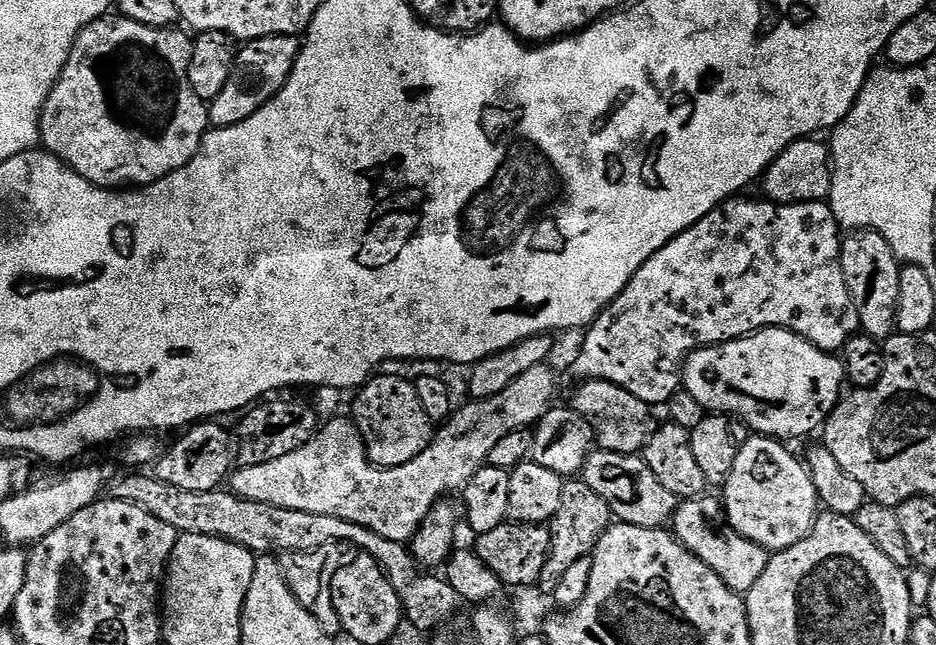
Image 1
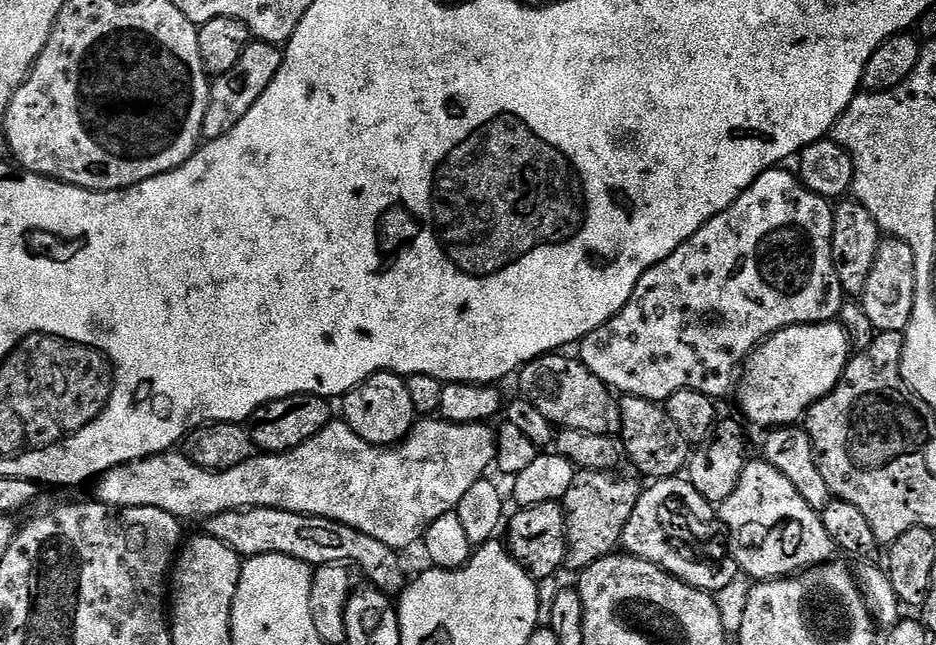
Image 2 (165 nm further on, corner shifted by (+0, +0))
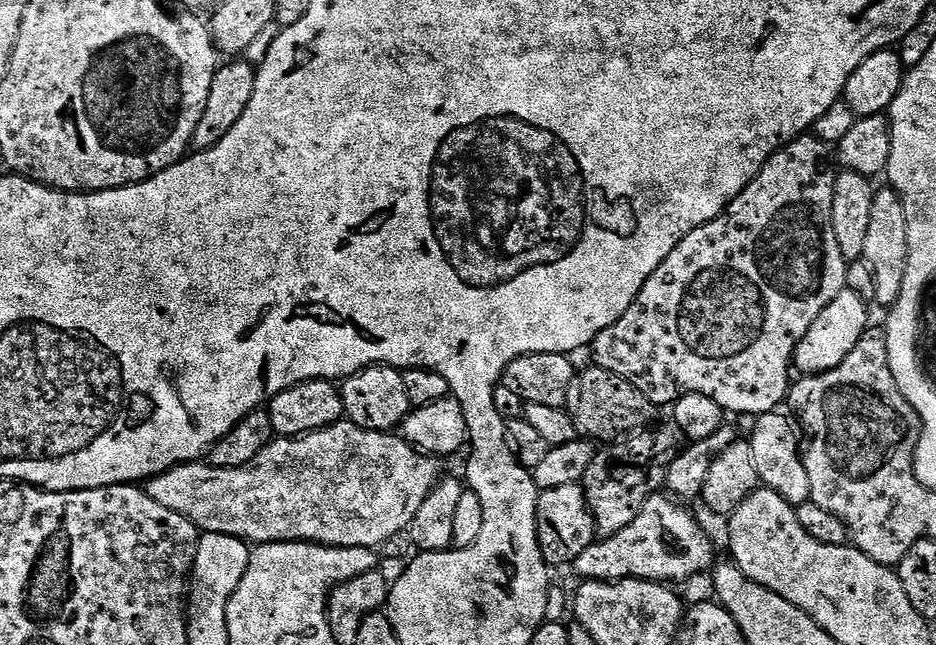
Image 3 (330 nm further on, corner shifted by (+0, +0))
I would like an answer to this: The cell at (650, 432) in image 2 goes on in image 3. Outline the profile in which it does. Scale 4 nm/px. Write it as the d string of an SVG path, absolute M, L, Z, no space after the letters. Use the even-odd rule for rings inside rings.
M589 366L585 372L579 373L575 381L570 415L577 433L589 441L615 442L631 433L647 429L656 412L658 412L657 405L652 404L650 398L642 394L642 390L630 386L626 378L610 374L610 370Z

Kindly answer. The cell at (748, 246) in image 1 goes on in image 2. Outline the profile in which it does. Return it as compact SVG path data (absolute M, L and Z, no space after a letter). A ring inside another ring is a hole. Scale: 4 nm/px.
M777 166L771 168L769 172L763 172L729 208L707 220L691 238L682 242L682 246L678 246L678 250L674 250L674 254L670 254L662 262L646 270L638 286L634 286L632 296L626 302L624 309L617 316L611 316L602 326L598 326L598 330L594 330L579 341L578 359L590 369L602 370L605 384L620 394L667 402L671 396L678 394L678 390L689 388L713 398L721 398L720 396L728 396L731 392L733 395L737 391L738 377L741 375L744 361L752 355L753 348L758 347L773 332L781 332L783 328L789 328L795 324L823 324L835 321L840 315L840 307L844 304L846 293L844 287L840 285L840 279L832 261L834 208L823 196L810 191L795 171L787 172L786 169L787 167Z

